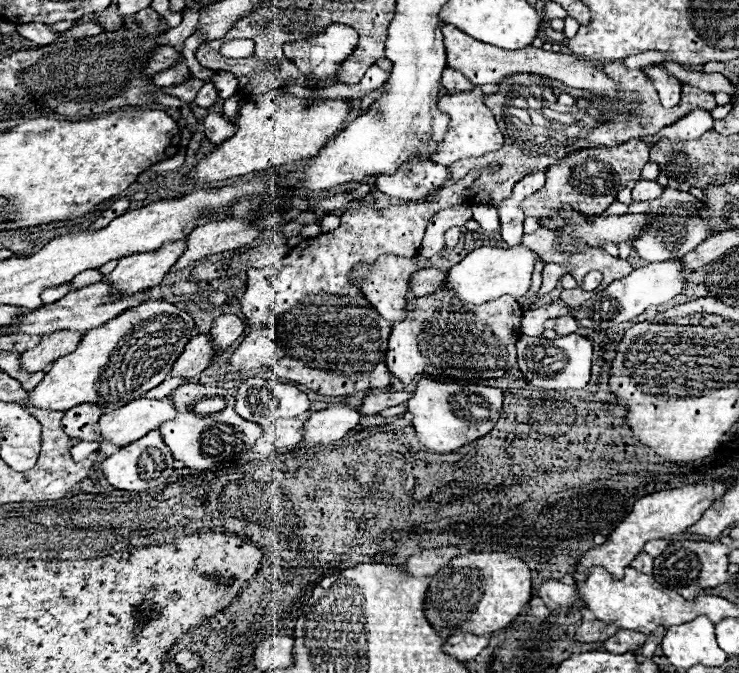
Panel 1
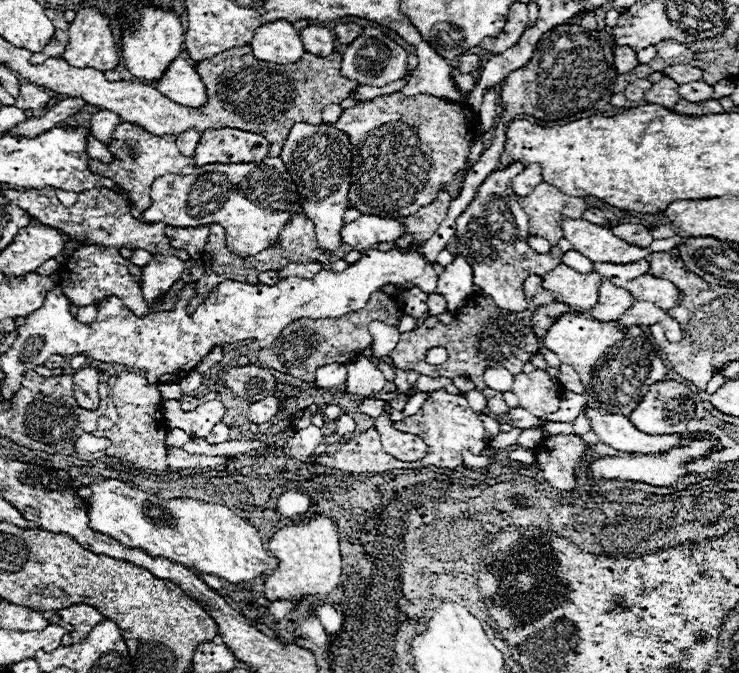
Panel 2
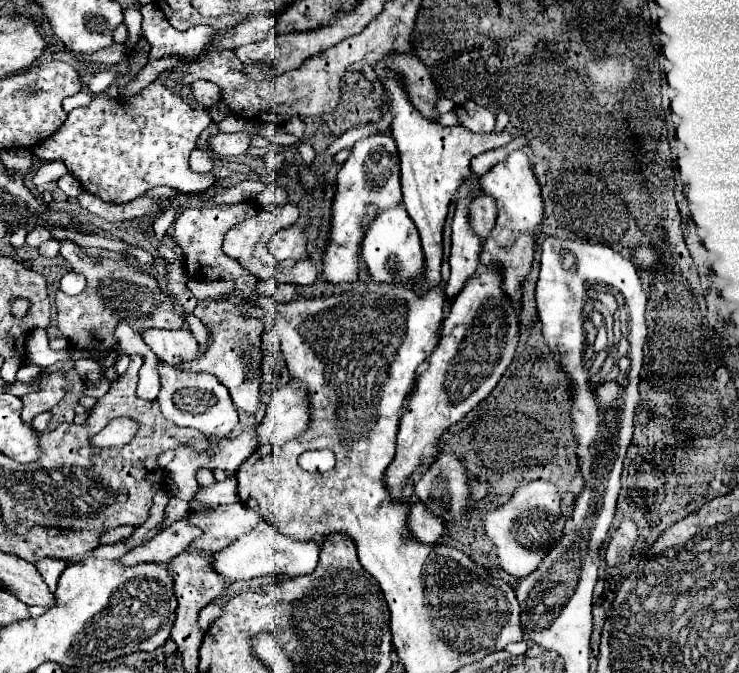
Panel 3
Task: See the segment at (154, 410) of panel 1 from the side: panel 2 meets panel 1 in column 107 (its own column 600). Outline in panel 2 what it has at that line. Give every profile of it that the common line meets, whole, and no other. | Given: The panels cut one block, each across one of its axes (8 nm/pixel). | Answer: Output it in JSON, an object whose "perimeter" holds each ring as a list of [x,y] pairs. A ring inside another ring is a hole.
{"perimeter":[[[588,408],[586,416],[590,418],[594,434],[600,438],[600,442],[608,444],[610,448],[618,452],[644,452],[644,454],[658,454],[666,452],[676,446],[688,446],[694,438],[714,438],[704,432],[690,434],[664,434],[664,436],[652,436],[644,434],[638,428],[632,426],[632,422],[622,414],[600,414],[596,408]]]}

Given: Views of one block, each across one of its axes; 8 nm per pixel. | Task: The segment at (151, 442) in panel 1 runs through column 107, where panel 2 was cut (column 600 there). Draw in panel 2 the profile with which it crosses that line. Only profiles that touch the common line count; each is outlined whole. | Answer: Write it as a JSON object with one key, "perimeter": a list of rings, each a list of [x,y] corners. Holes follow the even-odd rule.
{"perimeter":[[[692,440],[692,444],[688,444],[688,446],[678,446],[678,448],[664,452],[664,454],[654,454],[654,456],[648,456],[648,454],[604,456],[604,458],[594,460],[588,466],[588,476],[596,478],[596,480],[634,480],[634,482],[646,482],[652,486],[670,486],[686,474],[688,462],[694,462],[698,458],[706,458],[716,448],[722,448],[722,444],[718,440]]]}

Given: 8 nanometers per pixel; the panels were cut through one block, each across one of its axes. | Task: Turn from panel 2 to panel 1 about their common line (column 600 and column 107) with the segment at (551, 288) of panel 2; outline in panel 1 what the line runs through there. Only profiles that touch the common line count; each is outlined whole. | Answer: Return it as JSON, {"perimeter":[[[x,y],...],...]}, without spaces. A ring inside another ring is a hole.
{"perimeter":[[[180,238],[176,242],[166,242],[154,252],[140,252],[120,258],[114,272],[106,276],[106,282],[112,282],[112,286],[116,286],[122,294],[154,288],[170,272],[184,250],[186,238]]]}

